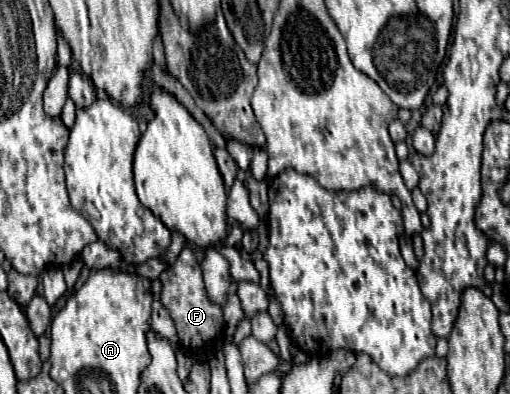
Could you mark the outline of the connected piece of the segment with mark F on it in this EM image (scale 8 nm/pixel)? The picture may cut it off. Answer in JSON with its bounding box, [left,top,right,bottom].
[159,247,223,347]

